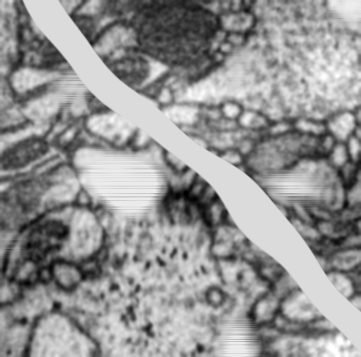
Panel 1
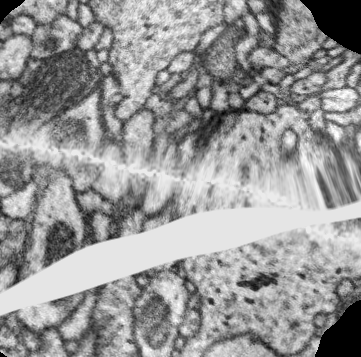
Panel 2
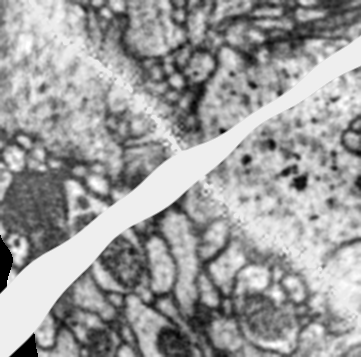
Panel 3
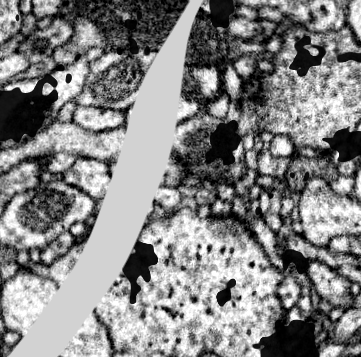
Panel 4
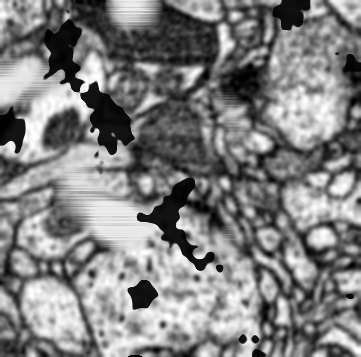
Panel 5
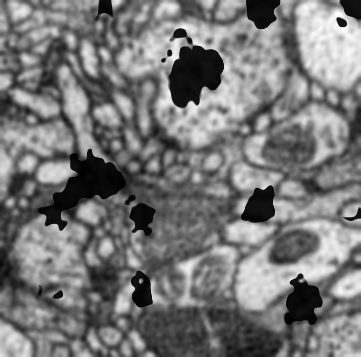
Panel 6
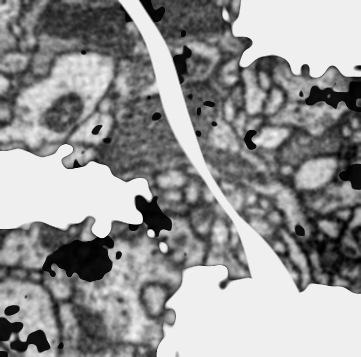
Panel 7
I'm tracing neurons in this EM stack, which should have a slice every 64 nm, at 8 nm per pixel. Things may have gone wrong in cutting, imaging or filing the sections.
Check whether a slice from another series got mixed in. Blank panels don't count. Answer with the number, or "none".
none

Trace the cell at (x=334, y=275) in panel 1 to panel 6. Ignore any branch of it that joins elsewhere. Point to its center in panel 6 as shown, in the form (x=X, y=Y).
(x=163, y=222)

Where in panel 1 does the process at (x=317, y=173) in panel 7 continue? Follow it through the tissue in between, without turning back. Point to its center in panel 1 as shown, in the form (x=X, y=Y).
(x=356, y=152)

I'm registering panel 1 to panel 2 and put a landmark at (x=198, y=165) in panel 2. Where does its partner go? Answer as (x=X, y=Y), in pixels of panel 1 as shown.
(x=158, y=218)

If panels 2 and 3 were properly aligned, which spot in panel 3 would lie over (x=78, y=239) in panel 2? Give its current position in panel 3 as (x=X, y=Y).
(x=183, y=338)

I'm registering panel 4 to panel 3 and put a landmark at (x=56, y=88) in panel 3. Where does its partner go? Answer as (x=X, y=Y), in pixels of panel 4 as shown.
(x=299, y=92)

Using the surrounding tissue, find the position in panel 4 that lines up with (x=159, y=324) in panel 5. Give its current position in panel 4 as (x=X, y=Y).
(x=176, y=329)

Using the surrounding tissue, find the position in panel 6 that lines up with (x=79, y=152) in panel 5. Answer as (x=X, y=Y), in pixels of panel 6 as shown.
(x=279, y=217)

